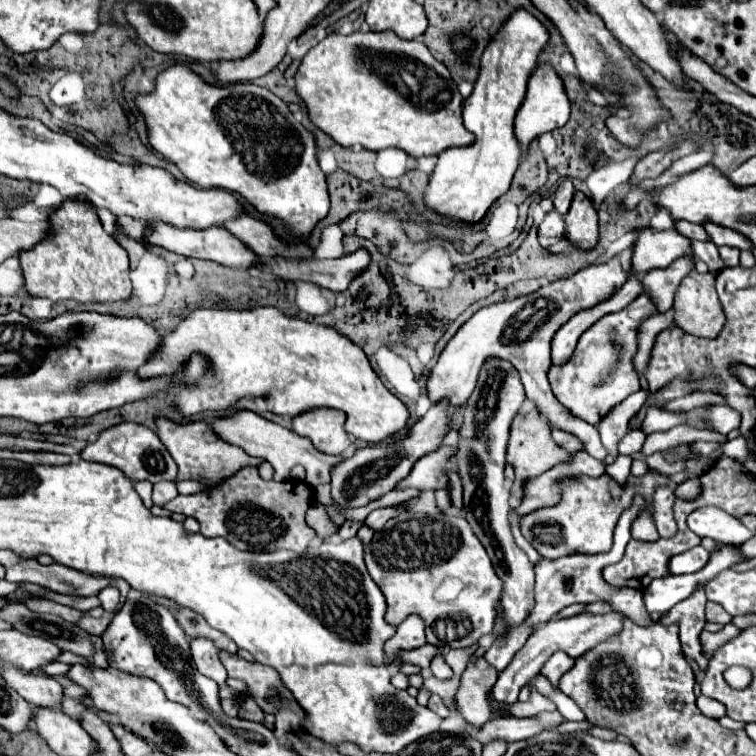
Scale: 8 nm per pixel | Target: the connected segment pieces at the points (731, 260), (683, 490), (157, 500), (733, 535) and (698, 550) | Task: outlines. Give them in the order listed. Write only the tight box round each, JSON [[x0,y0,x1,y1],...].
[[719,247,739,267],[675,478,701,499],[153,481,177,505],[687,507,755,547],[669,545,709,575]]

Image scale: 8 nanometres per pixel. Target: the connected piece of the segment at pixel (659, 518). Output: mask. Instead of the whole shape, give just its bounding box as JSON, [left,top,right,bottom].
[653,487,677,538]

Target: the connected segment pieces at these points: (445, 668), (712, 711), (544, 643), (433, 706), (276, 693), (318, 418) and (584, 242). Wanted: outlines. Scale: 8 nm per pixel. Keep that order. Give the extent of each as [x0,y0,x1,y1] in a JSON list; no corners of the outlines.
[[431,657,453,679],[697,695,725,719],[493,613,623,713],[427,695,449,717],[221,651,303,739],[293,409,351,455],[565,191,599,251]]

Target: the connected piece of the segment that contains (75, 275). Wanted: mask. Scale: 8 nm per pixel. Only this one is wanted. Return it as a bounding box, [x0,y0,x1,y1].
[19,201,131,303]

